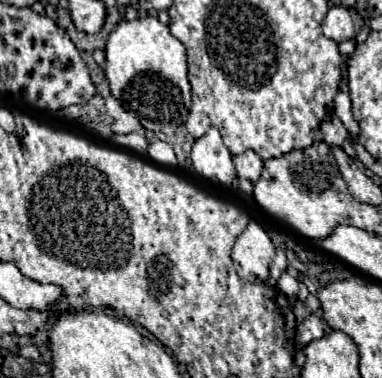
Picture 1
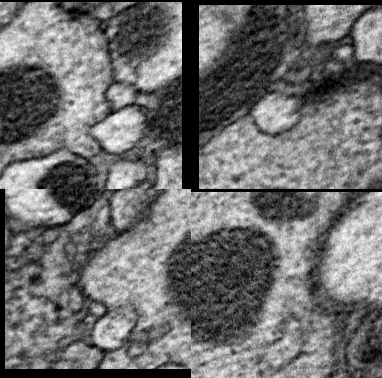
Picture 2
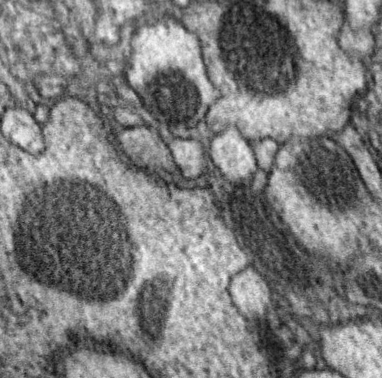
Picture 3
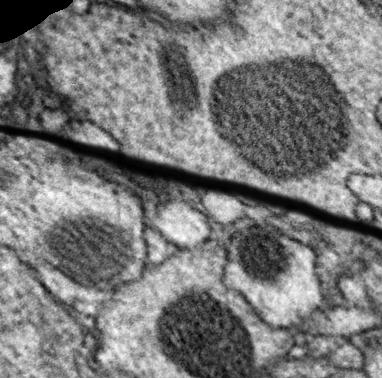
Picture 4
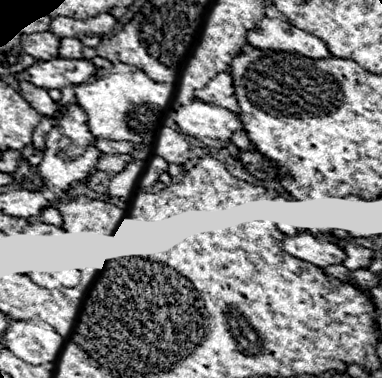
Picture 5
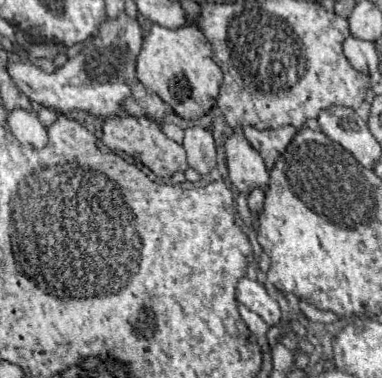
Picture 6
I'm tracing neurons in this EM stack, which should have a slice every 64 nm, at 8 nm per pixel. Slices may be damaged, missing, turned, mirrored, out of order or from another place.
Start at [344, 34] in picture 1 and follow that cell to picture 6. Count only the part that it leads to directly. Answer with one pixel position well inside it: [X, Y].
[363, 54]

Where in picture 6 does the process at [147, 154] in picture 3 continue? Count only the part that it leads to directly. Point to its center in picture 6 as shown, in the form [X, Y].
[138, 136]

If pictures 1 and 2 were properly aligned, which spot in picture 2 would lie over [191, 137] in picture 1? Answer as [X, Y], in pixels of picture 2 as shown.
[99, 154]

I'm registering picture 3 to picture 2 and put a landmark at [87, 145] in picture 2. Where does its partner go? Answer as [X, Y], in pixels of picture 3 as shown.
[217, 119]

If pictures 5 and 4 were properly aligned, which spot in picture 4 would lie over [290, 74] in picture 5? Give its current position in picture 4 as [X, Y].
[85, 256]

